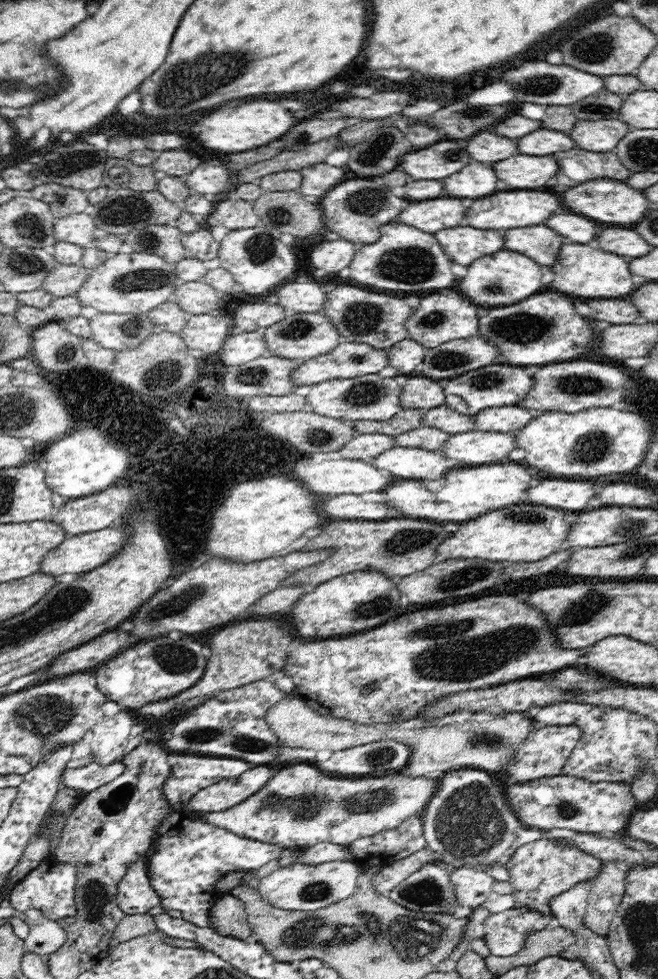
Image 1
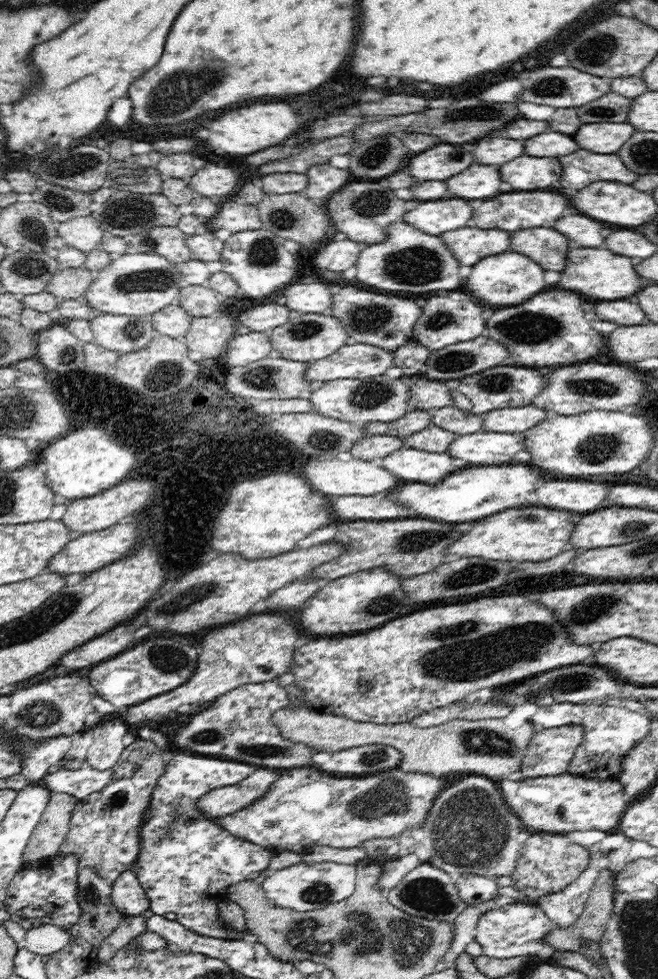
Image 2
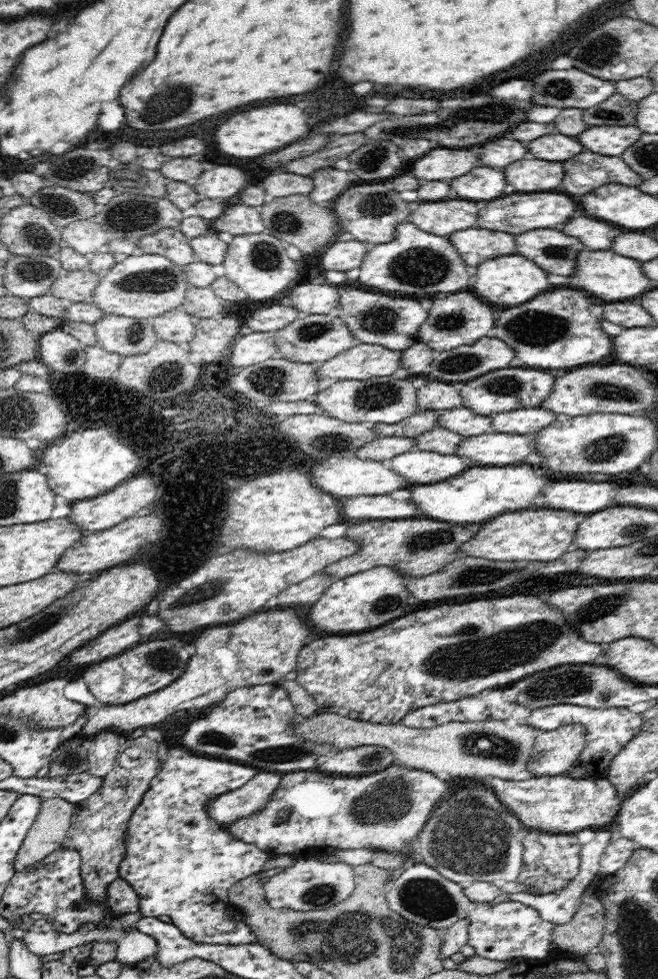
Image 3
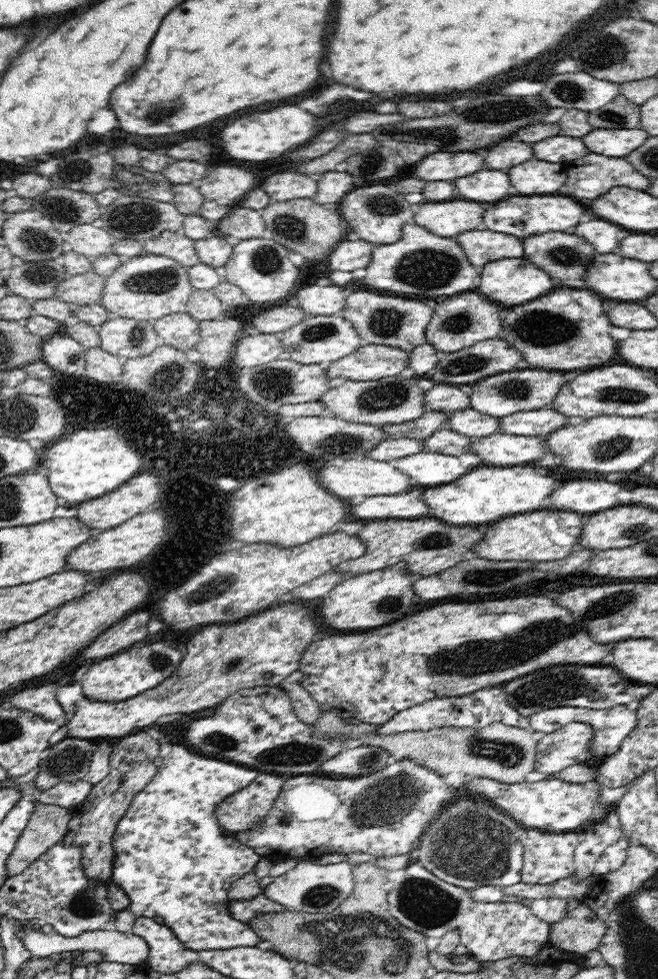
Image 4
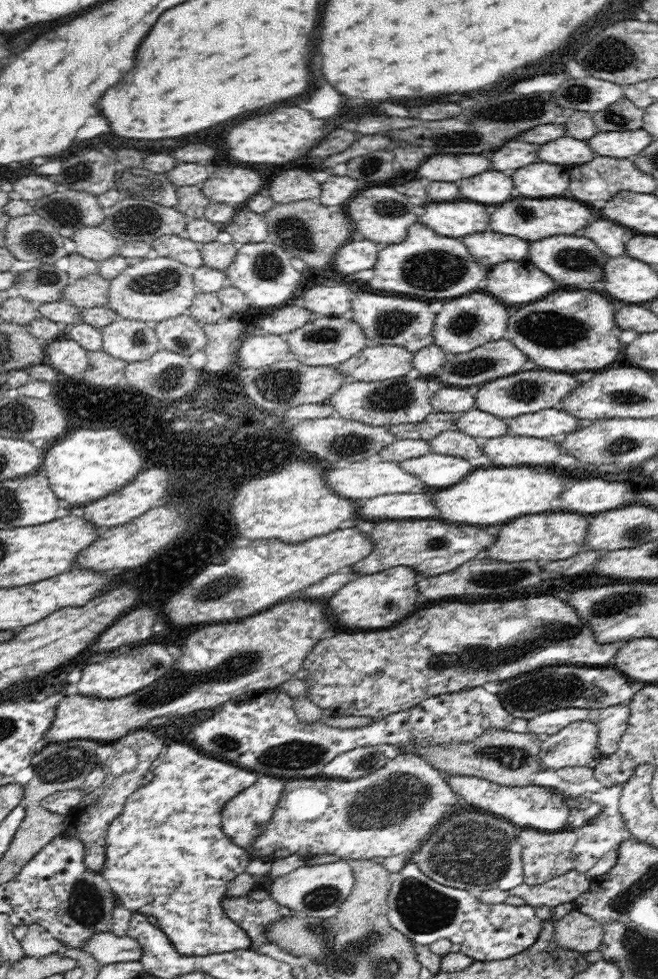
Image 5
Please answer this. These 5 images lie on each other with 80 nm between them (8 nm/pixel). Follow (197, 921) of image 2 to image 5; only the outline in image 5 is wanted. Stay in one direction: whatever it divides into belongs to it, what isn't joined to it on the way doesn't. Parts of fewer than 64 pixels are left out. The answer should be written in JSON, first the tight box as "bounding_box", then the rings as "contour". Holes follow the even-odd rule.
{"bounding_box":[100,742,258,956],"contour":[[[174,742],[167,745],[164,758],[161,758],[160,765],[154,768],[154,776],[142,788],[134,790],[130,796],[124,800],[124,808],[122,812],[116,816],[110,823],[108,832],[106,834],[106,861],[103,870],[100,874],[108,882],[109,889],[115,896],[119,897],[124,907],[128,908],[133,913],[140,913],[145,917],[152,916],[156,919],[156,927],[164,931],[164,935],[170,939],[172,947],[182,953],[184,956],[208,956],[214,953],[232,952],[235,950],[242,950],[250,948],[250,937],[246,935],[246,931],[238,927],[226,914],[223,912],[221,903],[222,898],[225,898],[225,892],[228,884],[243,874],[246,867],[251,862],[251,857],[246,850],[234,845],[222,831],[221,827],[221,810],[224,805],[234,798],[239,792],[246,790],[251,784],[256,782],[258,776],[254,772],[246,772],[238,766],[222,762],[221,760],[214,760],[209,756],[204,755],[199,750],[194,749],[188,743]]]}

